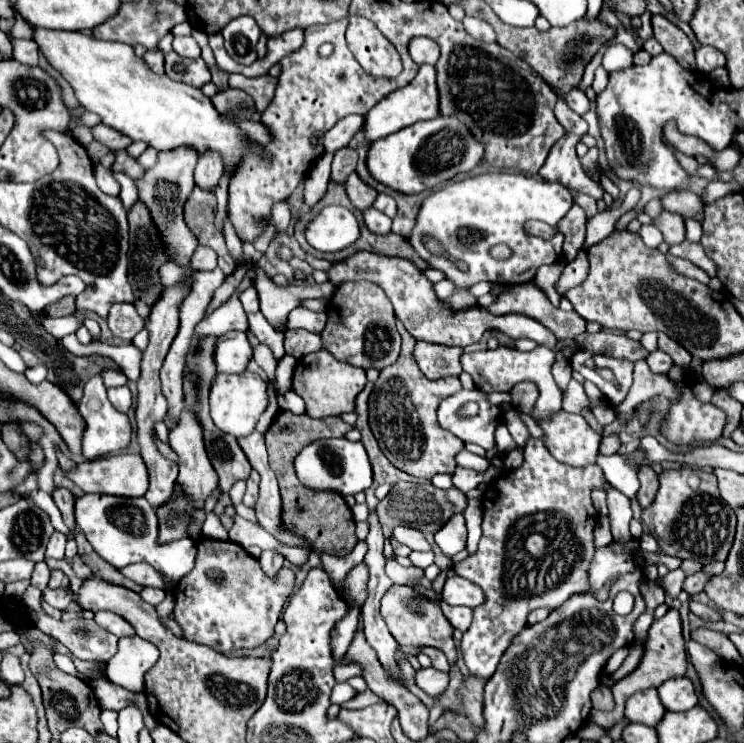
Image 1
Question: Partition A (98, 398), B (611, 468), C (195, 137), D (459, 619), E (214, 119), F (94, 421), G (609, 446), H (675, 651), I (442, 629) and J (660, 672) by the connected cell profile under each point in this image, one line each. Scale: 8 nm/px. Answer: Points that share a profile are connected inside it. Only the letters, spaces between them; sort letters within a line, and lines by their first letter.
A F
B
C E
D
G
H J
I

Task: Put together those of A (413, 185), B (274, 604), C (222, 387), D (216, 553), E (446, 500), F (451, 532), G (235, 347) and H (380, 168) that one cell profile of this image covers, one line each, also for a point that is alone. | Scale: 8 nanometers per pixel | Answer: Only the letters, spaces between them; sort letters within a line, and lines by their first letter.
A H
B D
C
E
F
G

